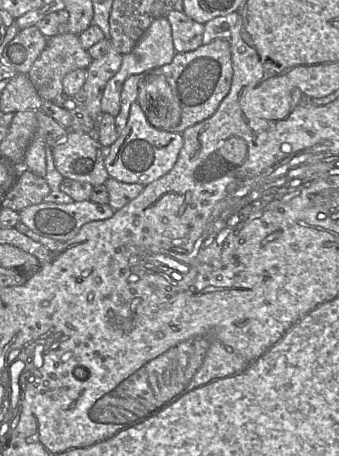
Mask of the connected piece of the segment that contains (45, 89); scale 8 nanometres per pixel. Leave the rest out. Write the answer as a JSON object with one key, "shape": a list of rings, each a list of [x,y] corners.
{"shape":[[[58,34],[48,38],[45,49],[33,63],[27,75],[43,100],[53,100],[64,93],[63,78],[71,71],[87,69],[92,61],[88,50],[81,45],[79,35]]]}

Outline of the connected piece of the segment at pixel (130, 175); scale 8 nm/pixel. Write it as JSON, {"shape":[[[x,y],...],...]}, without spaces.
{"shape":[[[135,101],[131,105],[129,119],[123,132],[113,144],[105,148],[105,167],[111,178],[146,186],[174,167],[183,143],[181,133],[161,130],[151,125],[143,109]]]}

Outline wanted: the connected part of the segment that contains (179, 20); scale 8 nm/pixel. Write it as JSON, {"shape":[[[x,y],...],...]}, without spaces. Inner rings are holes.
{"shape":[[[175,9],[166,18],[171,26],[173,45],[177,53],[194,51],[203,45],[204,24]]]}

